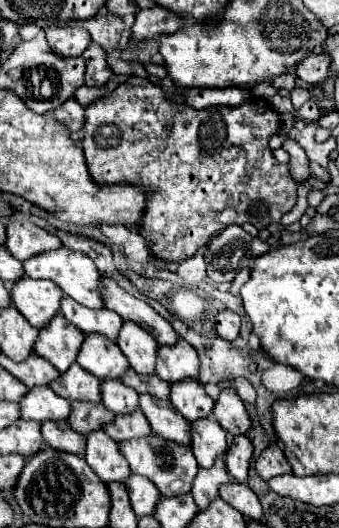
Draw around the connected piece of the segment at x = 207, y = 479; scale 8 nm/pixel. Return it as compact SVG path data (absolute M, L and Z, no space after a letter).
M218 459L212 469L200 469L192 487L192 497L196 505L200 509L206 509L214 499L218 499L218 491L226 483L232 483L232 479L222 459Z

